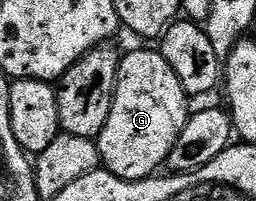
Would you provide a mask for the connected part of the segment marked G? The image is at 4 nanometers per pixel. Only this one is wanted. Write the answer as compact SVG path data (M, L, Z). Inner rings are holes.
M158 49L152 51L130 51L118 60L118 80L114 86L112 109L108 113L108 121L96 140L98 158L101 166L121 179L149 179L159 166L165 164L170 155L172 145L176 145L176 137L180 137L180 129L184 129L188 118L186 111L188 96L183 89L180 77L164 59Z

